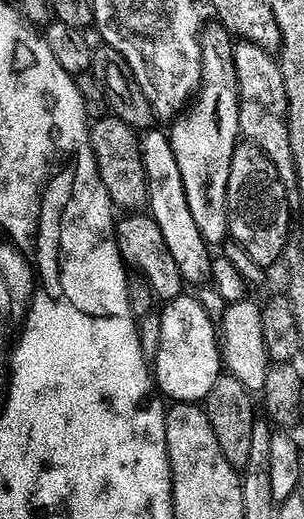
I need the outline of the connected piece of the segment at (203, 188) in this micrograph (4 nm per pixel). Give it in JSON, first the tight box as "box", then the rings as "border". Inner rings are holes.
{"box":[169,27,241,246],"border":[[[204,27],[201,32],[204,70],[198,99],[194,101],[195,109],[190,116],[184,115],[180,124],[169,128],[173,158],[177,158],[177,170],[181,170],[181,182],[185,186],[185,202],[189,202],[189,214],[193,214],[193,222],[197,222],[197,230],[208,246],[216,246],[215,244],[221,243],[223,239],[226,241],[229,236],[229,162],[233,158],[236,144],[241,140],[239,84],[235,80],[235,67],[231,57],[233,40],[226,28],[214,27]]]}

